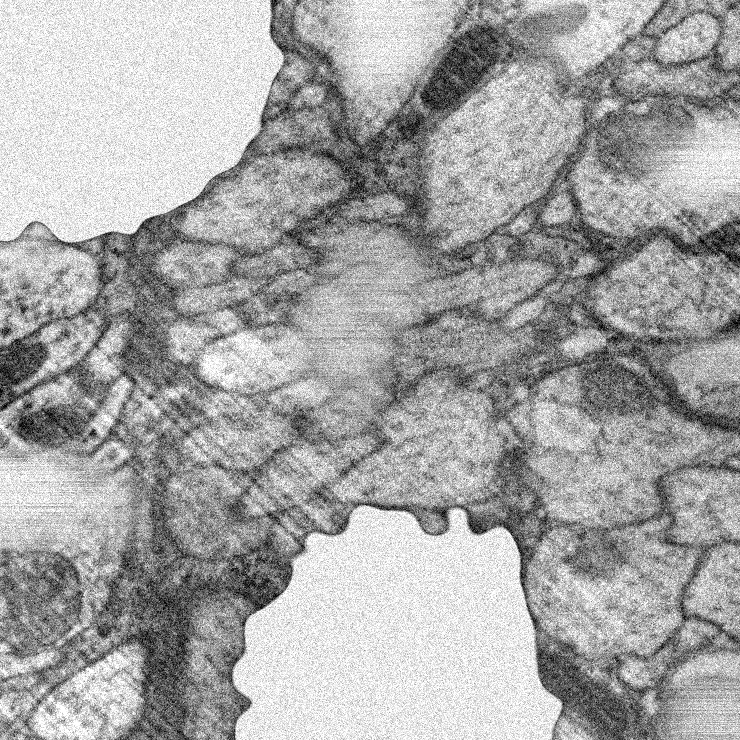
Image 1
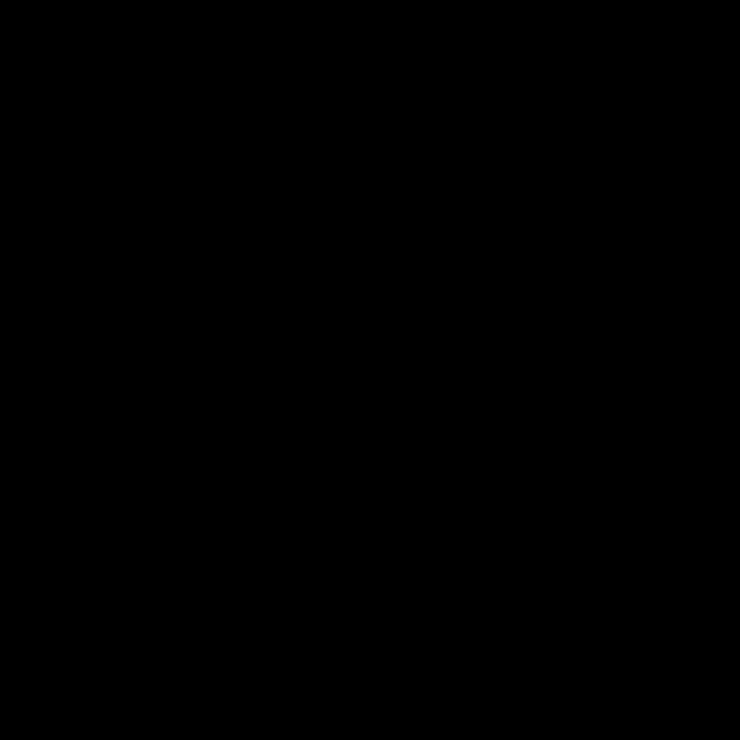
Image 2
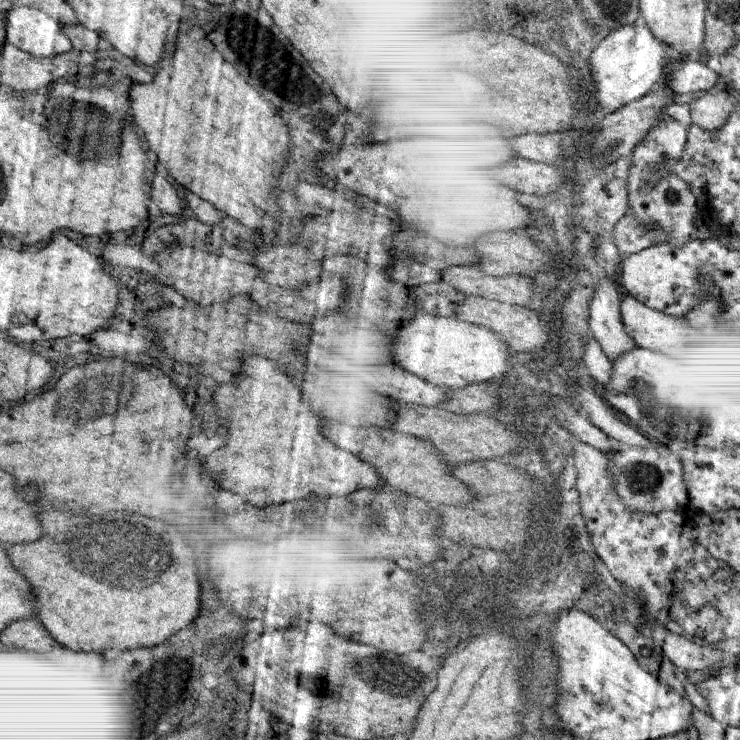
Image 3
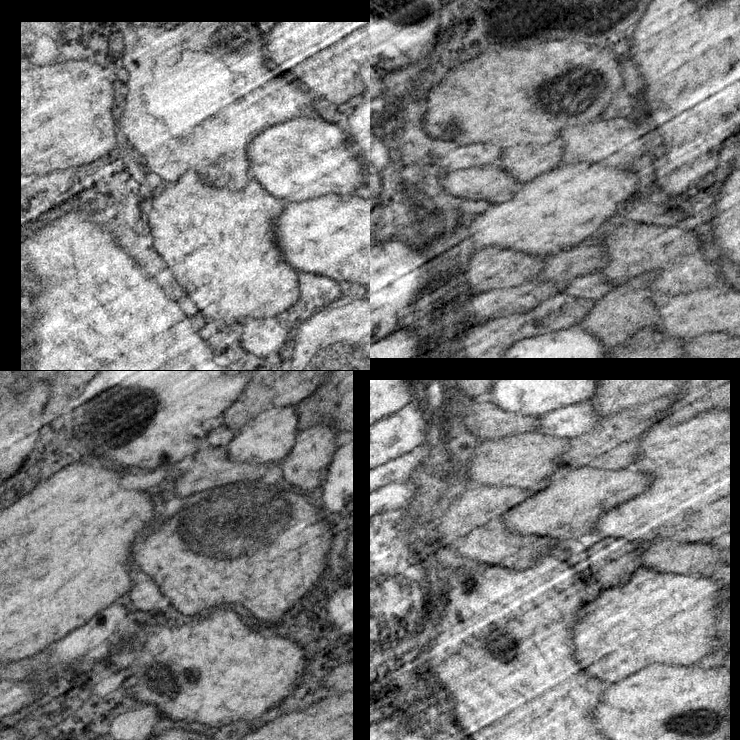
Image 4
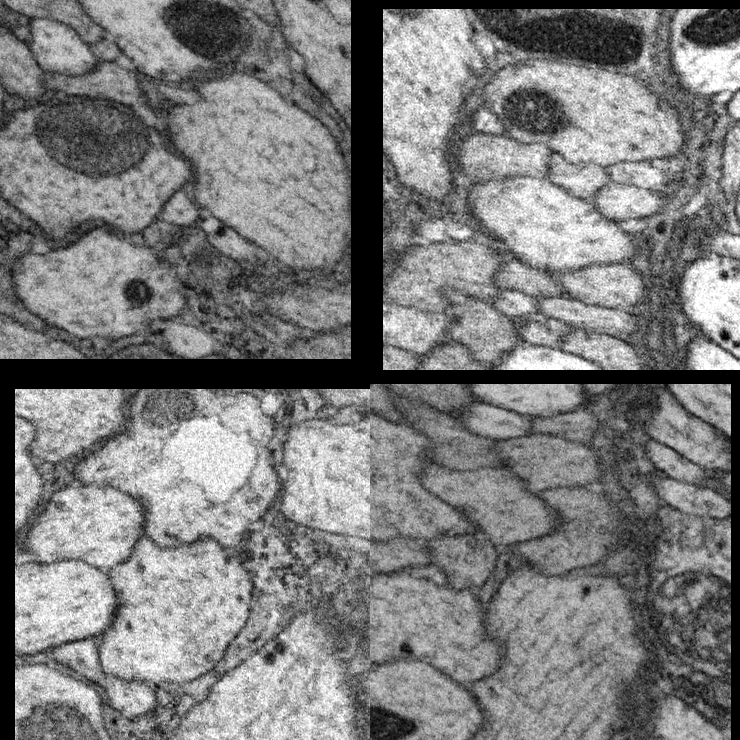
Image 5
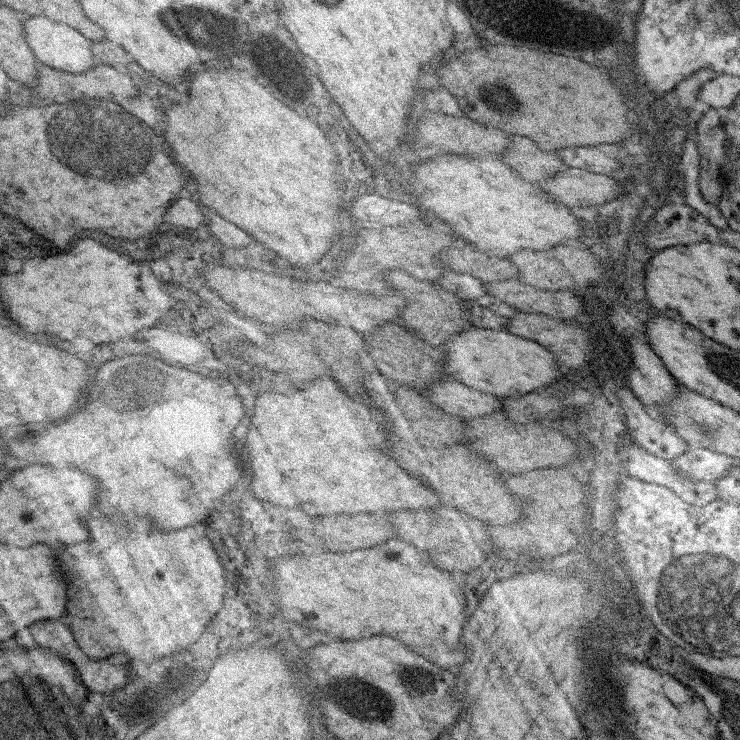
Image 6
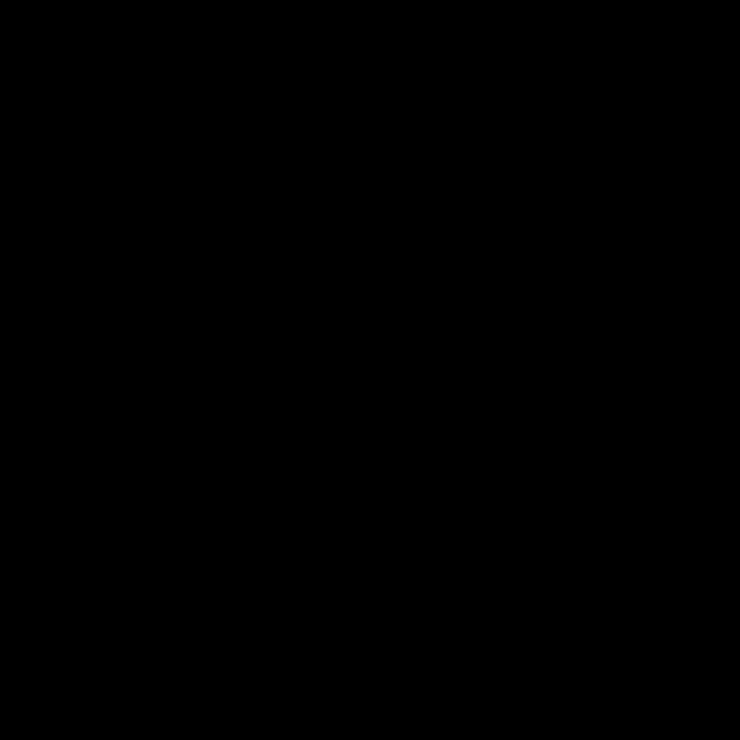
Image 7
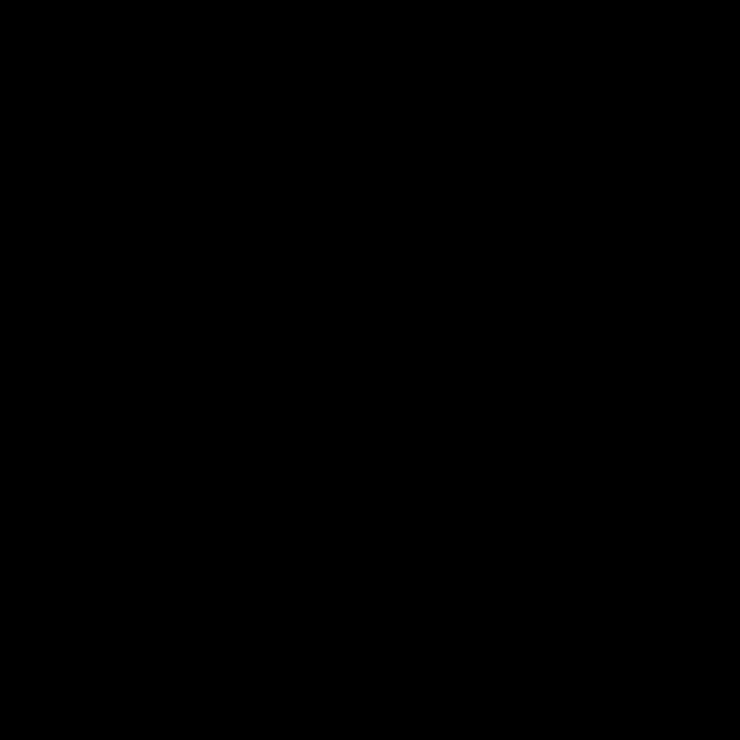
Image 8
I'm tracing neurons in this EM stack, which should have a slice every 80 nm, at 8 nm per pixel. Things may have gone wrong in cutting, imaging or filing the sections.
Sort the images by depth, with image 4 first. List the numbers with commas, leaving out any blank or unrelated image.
4, 5, 6, 1, 3

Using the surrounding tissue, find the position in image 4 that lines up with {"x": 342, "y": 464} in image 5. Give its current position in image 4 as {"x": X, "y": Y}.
{"x": 61, "y": 98}

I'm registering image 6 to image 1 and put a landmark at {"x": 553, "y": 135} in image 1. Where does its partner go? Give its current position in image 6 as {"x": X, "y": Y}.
{"x": 186, "y": 135}

